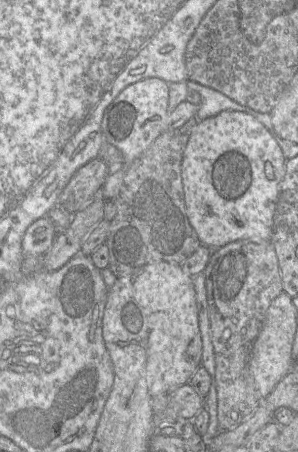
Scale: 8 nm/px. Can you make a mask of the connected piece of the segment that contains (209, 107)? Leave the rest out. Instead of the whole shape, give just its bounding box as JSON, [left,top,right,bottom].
[186,80,252,121]

